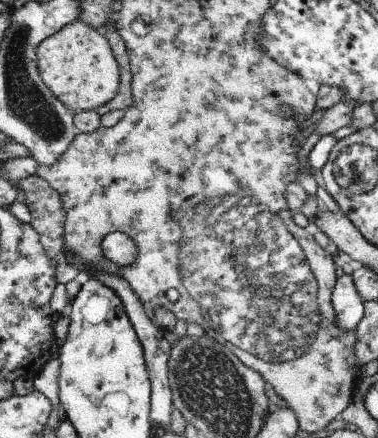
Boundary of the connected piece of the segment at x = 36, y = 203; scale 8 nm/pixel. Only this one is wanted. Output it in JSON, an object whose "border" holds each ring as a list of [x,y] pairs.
{"border":[[[37,174],[19,181],[17,187],[25,193],[25,203],[31,212],[30,224],[37,231],[47,255],[58,262],[63,260],[66,213],[59,192]]]}

